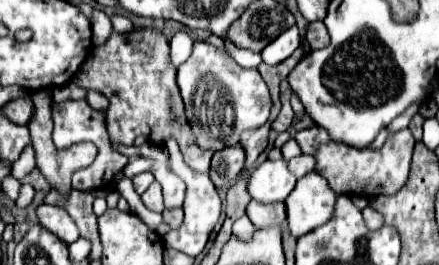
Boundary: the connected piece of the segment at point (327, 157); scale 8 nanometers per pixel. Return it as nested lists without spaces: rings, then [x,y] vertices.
[[[314,125],[310,129],[298,131],[294,135],[298,145],[302,147],[304,153],[316,157],[316,171],[328,179],[332,189],[338,195],[362,195],[362,197],[378,197],[382,191],[392,195],[402,189],[402,185],[408,179],[410,171],[410,157],[414,149],[414,137],[408,129],[402,129],[394,133],[380,149],[370,151],[370,149],[354,149],[344,143],[336,143],[330,139],[328,131],[322,127]]]

